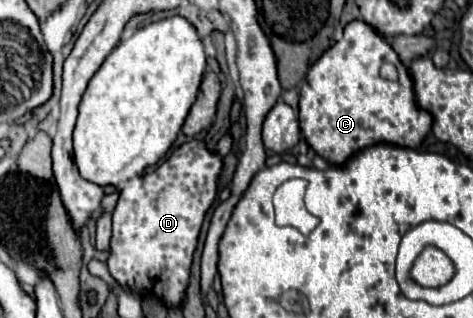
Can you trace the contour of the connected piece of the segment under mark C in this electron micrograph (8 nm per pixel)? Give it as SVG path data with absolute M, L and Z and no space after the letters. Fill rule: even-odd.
M361 20L345 26L343 38L311 66L305 86L301 88L301 134L307 144L333 166L345 164L355 152L375 144L417 148L431 130L431 114L415 106L413 82L407 68L401 64L387 40L367 28ZM383 62L391 62L397 68L397 82L379 76L379 66ZM305 118L309 118L309 122L305 122Z

